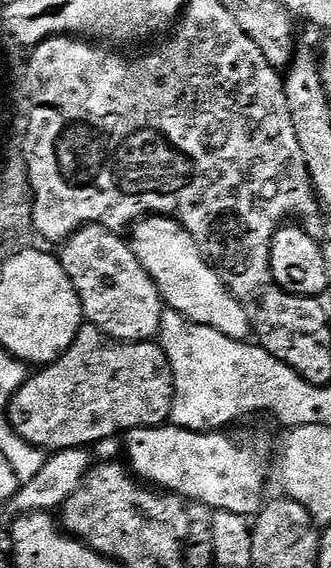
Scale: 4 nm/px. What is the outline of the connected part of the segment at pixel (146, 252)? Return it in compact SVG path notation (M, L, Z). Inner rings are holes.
M162 215L143 217L133 224L134 256L154 279L163 304L178 311L183 318L202 326L211 326L220 333L237 340L249 340L252 316L245 312L241 298L222 283L222 276L206 264L199 240L193 239L176 220Z

